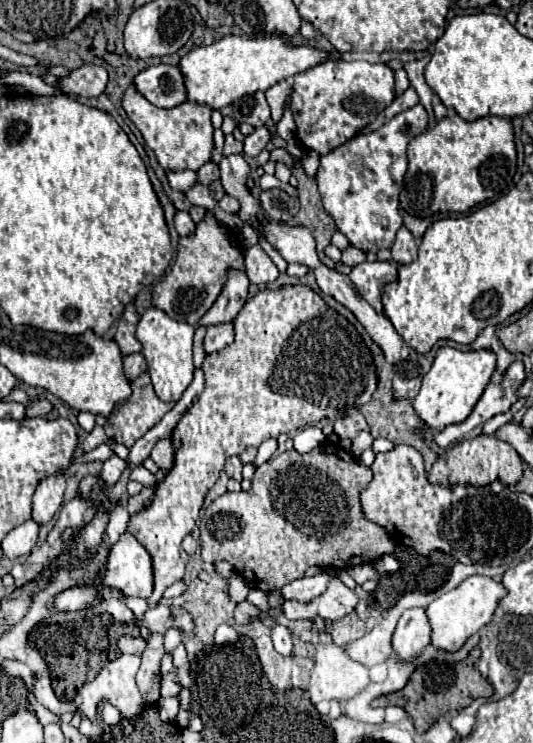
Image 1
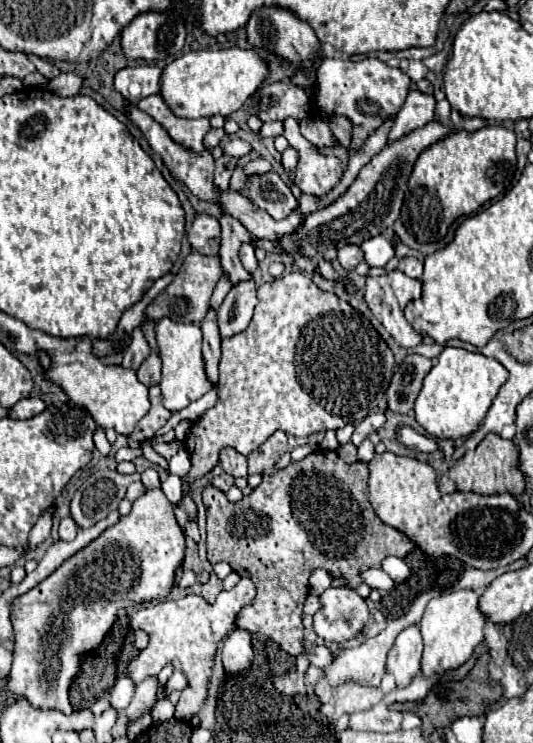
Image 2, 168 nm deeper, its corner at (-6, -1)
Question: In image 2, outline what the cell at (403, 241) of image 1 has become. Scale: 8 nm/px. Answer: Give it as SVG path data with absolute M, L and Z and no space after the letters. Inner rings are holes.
M403 257L403 259L399 259L399 271L403 271L409 277L419 279L423 273L423 261L417 257Z

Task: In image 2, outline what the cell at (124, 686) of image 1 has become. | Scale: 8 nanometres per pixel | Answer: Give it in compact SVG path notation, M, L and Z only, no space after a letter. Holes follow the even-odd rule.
M241 579L231 591L221 591L219 597L215 599L215 605L209 605L199 595L187 595L177 601L163 601L163 603L157 603L155 607L137 609L135 613L129 615L129 619L131 619L129 623L131 623L131 627L137 627L137 629L143 629L145 633L149 633L151 641L137 657L131 659L127 666L127 672L122 676L128 676L137 686L145 677L157 675L167 663L173 663L173 667L183 671L191 683L191 687L187 687L181 693L177 705L175 705L175 719L189 721L195 713L201 711L201 703L205 701L217 641L231 631L239 609L245 603L249 603L253 597L255 597L253 581Z

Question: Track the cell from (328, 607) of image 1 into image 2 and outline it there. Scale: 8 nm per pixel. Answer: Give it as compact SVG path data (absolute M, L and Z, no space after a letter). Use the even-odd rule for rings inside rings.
M333 589L321 593L321 609L313 615L315 633L325 641L343 643L361 633L369 619L369 609L355 589Z

